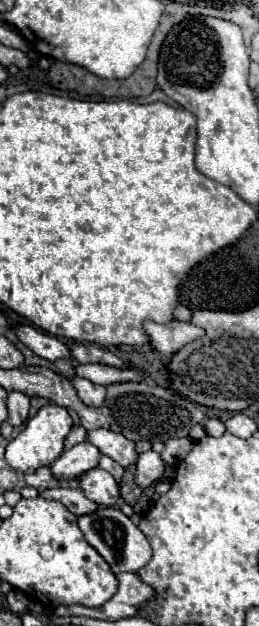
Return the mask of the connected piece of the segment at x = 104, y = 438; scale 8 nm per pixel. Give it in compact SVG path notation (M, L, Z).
M93 429L93 431L87 431L87 441L93 443L101 451L101 455L111 457L123 467L129 467L137 461L135 443L125 439L119 433L113 433L109 429Z

